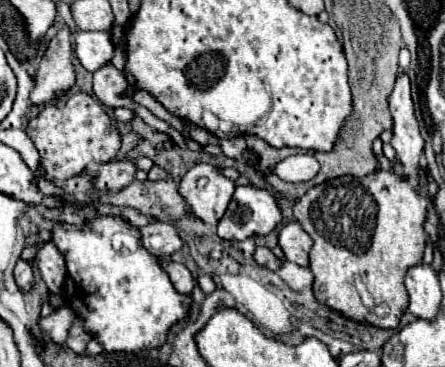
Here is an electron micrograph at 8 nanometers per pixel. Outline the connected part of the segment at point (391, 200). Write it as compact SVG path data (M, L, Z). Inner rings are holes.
M408 74L396 78L390 94L390 112L394 118L392 146L400 158L396 172L380 170L364 178L342 176L328 180L310 188L294 204L294 218L314 240L310 248L310 270L314 274L316 300L348 320L386 330L398 328L408 308L404 276L410 266L422 262L426 248L422 224L428 212L428 198L418 188L418 160L424 150L424 140L410 98ZM356 282L368 288L376 304L386 302L390 314L378 318L372 308L366 308L356 290Z

